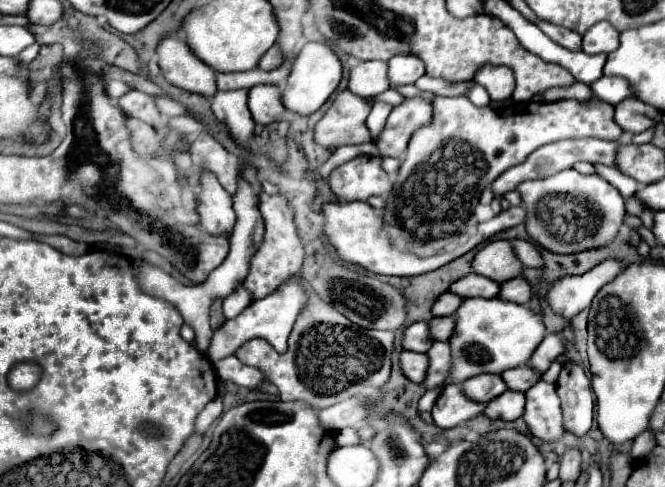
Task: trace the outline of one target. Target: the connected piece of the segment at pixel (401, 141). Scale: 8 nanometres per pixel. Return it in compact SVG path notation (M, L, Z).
M420 96L404 98L402 104L392 108L386 126L378 136L378 148L382 150L384 156L404 158L406 146L414 130L426 126L430 120L432 120L432 106L428 100Z

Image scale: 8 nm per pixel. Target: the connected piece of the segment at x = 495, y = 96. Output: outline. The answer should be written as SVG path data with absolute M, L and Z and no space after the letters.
M484 66L474 80L488 90L492 100L508 100L516 88L514 72L508 66Z

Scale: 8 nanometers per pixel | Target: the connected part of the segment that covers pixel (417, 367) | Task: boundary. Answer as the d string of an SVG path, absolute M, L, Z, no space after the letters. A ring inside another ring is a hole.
M402 352L402 354L400 354L400 366L402 366L404 374L406 374L412 382L422 384L422 382L426 380L426 366L428 366L426 354Z

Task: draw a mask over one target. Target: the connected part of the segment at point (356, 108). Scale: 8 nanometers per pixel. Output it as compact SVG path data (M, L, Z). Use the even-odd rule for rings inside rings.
M350 90L336 96L324 118L314 128L314 140L324 146L344 146L344 144L364 144L370 142L370 130L366 128L366 116L372 104Z

